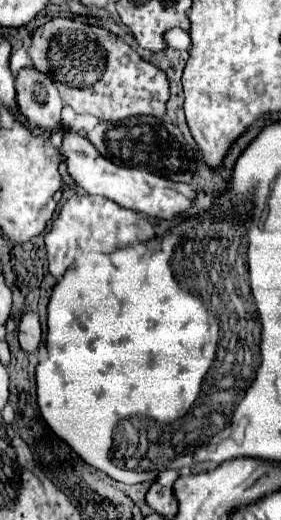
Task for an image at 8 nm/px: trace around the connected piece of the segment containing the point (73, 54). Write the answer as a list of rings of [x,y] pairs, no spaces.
[[[66,17],[52,19],[32,31],[32,45],[28,49],[28,57],[32,59],[32,65],[40,73],[48,75],[52,83],[56,83],[62,101],[70,105],[76,113],[90,113],[102,121],[124,121],[128,117],[140,117],[140,115],[152,115],[156,119],[162,119],[166,115],[166,105],[170,99],[168,75],[156,65],[144,61],[120,37],[112,35],[104,27],[88,25]]]

